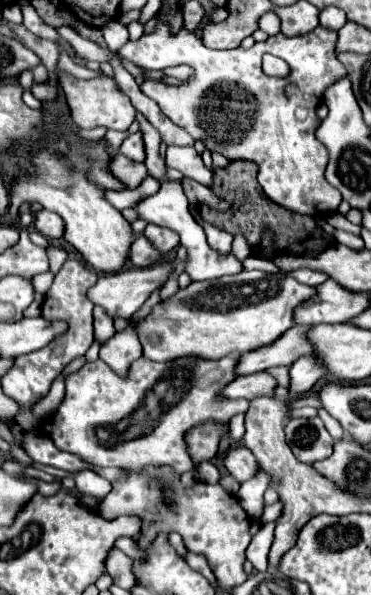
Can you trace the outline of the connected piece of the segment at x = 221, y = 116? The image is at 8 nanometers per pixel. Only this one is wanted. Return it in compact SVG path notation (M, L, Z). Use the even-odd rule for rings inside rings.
M158 22L152 32L134 42L128 40L118 54L142 66L188 64L194 68L194 76L178 86L144 81L139 88L176 126L186 130L194 140L202 140L210 152L220 152L230 162L256 162L258 182L272 202L298 214L316 216L336 212L342 202L338 190L324 178L328 150L316 138L320 126L316 108L324 90L348 76L336 58L336 42L334 30L318 26L304 36L270 36L266 42L256 42L250 50L210 50L202 44L200 36L184 28L172 32L170 24ZM266 52L288 60L290 76L266 76L262 72L262 56Z

